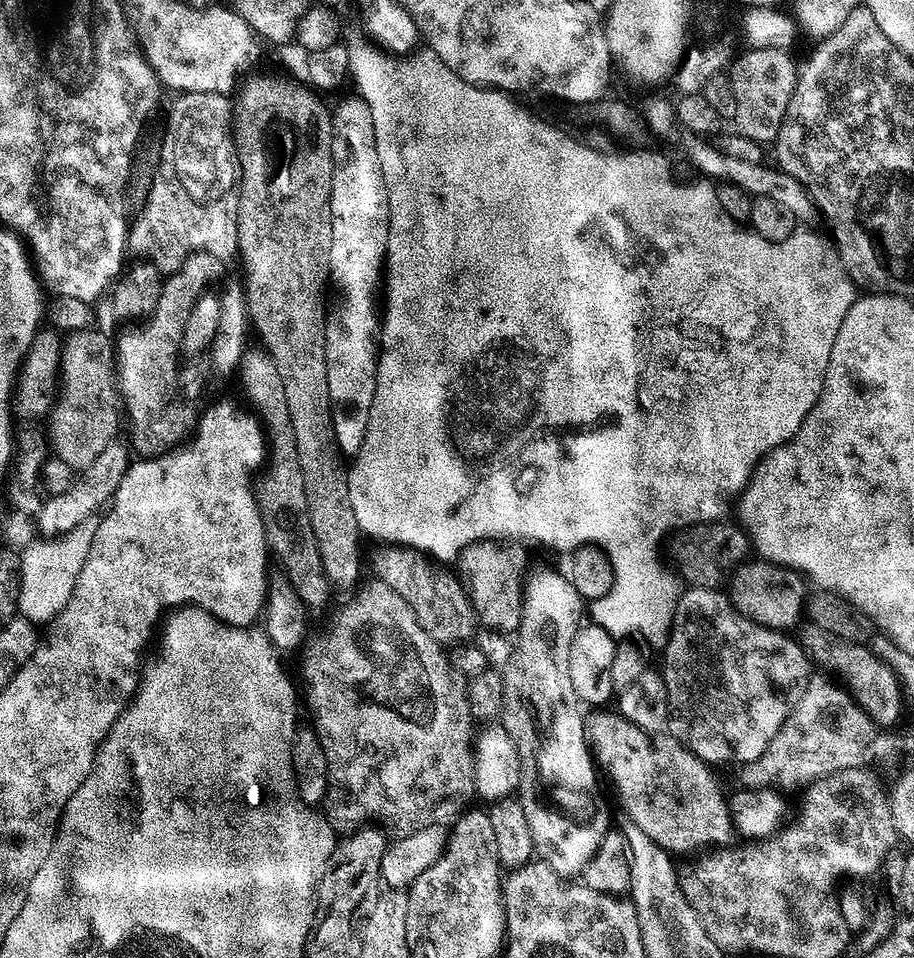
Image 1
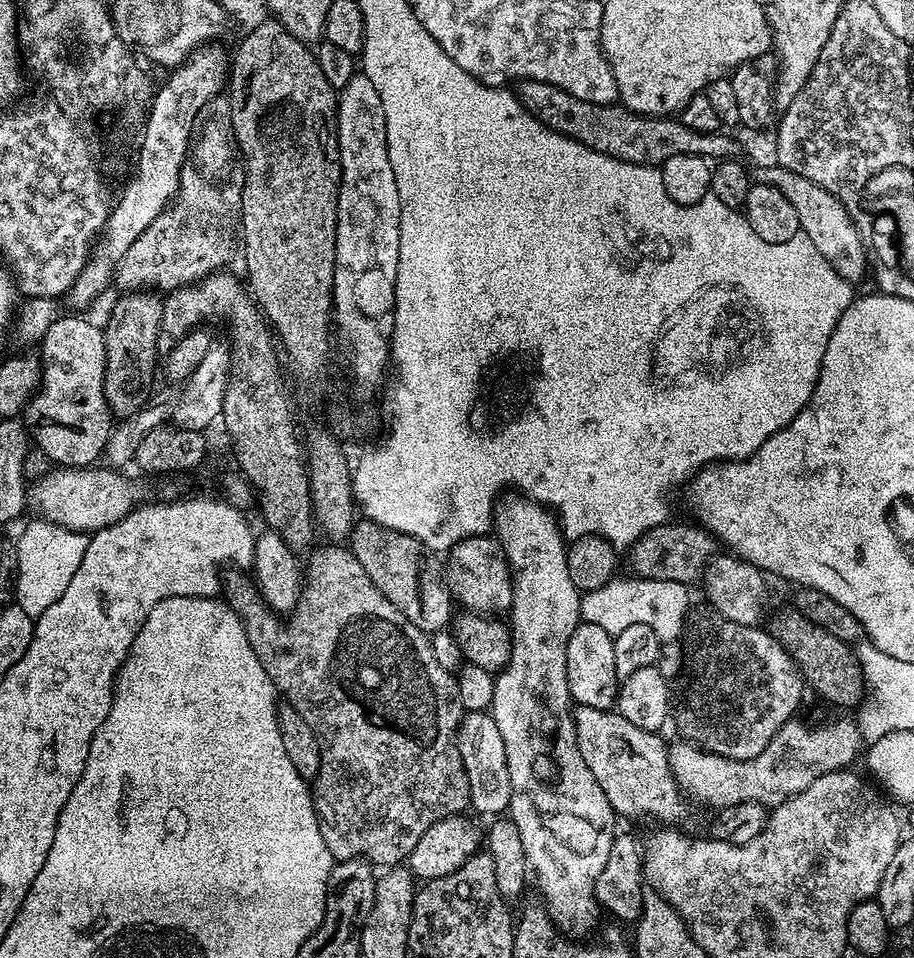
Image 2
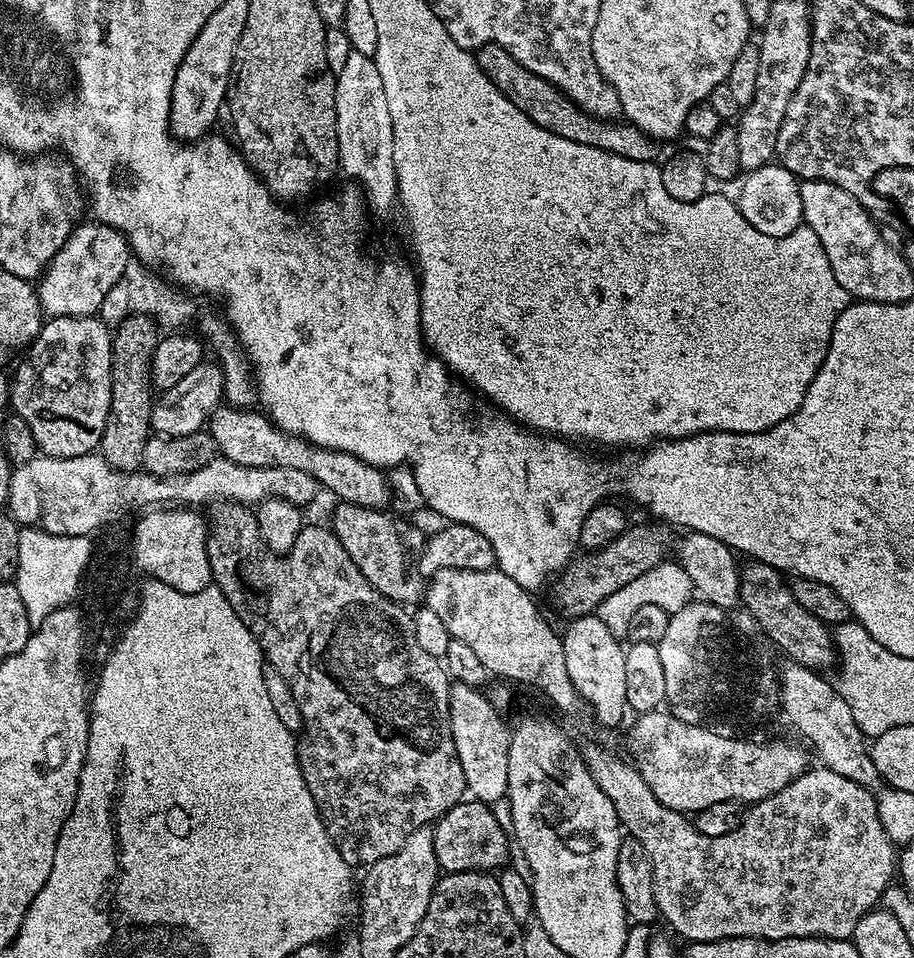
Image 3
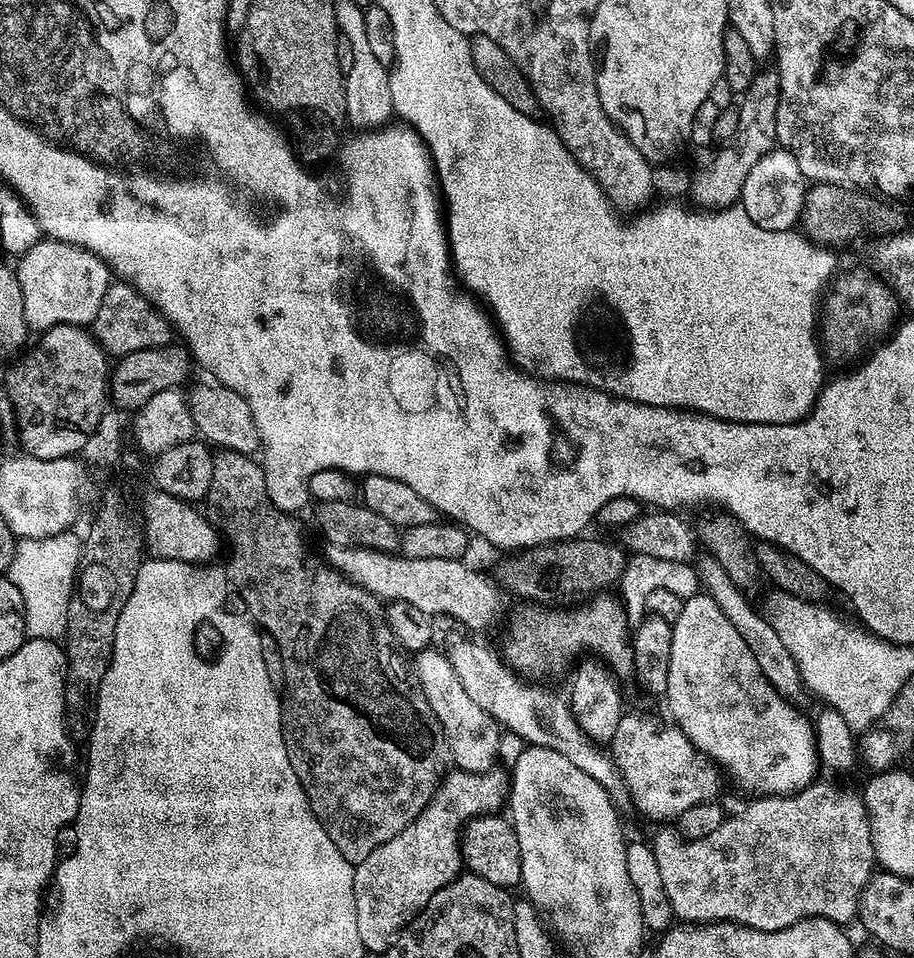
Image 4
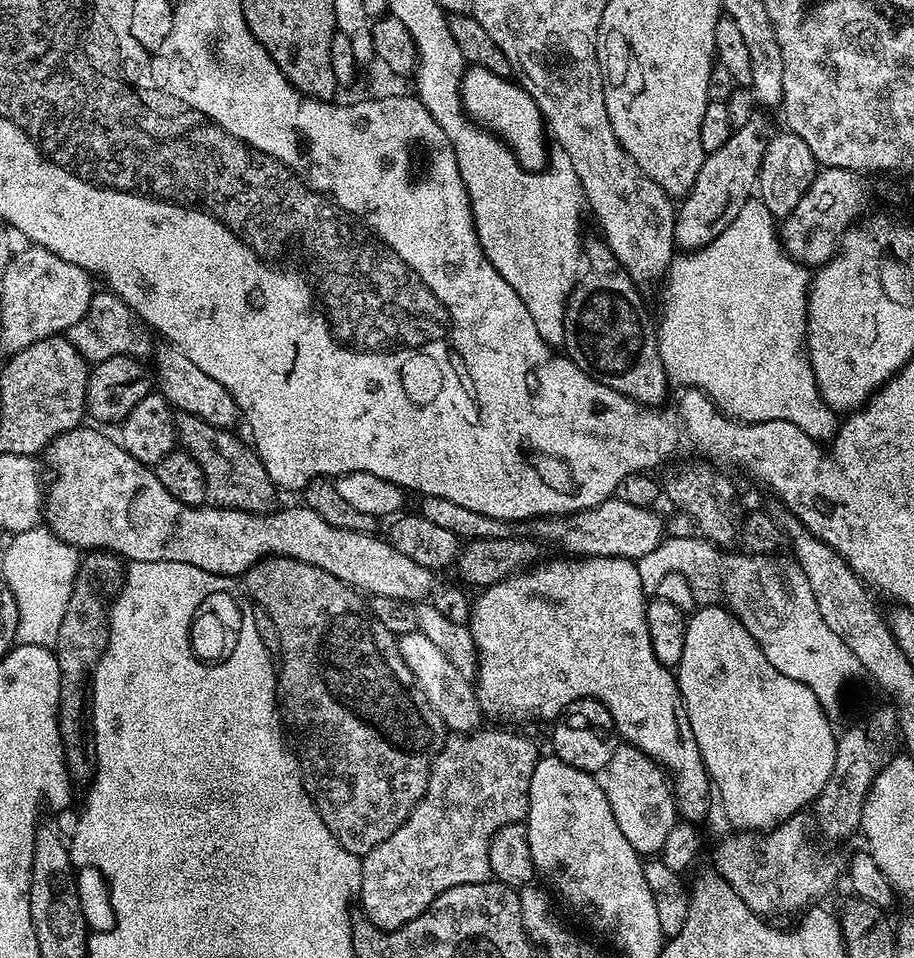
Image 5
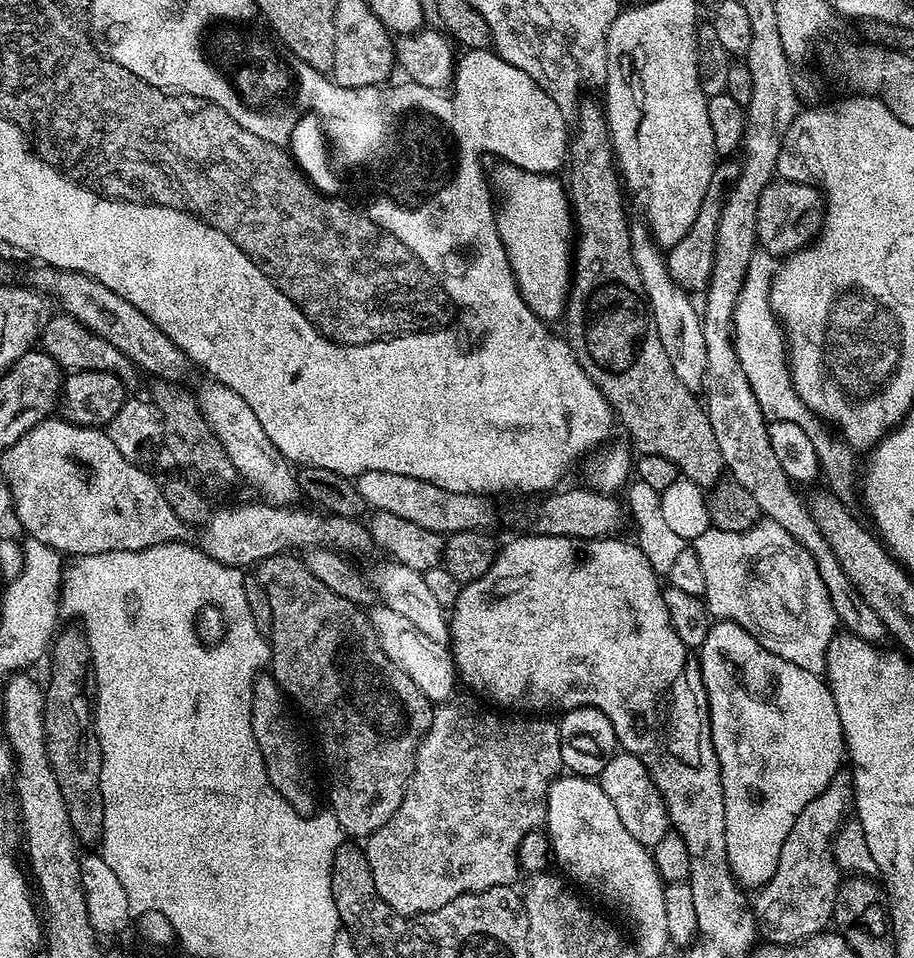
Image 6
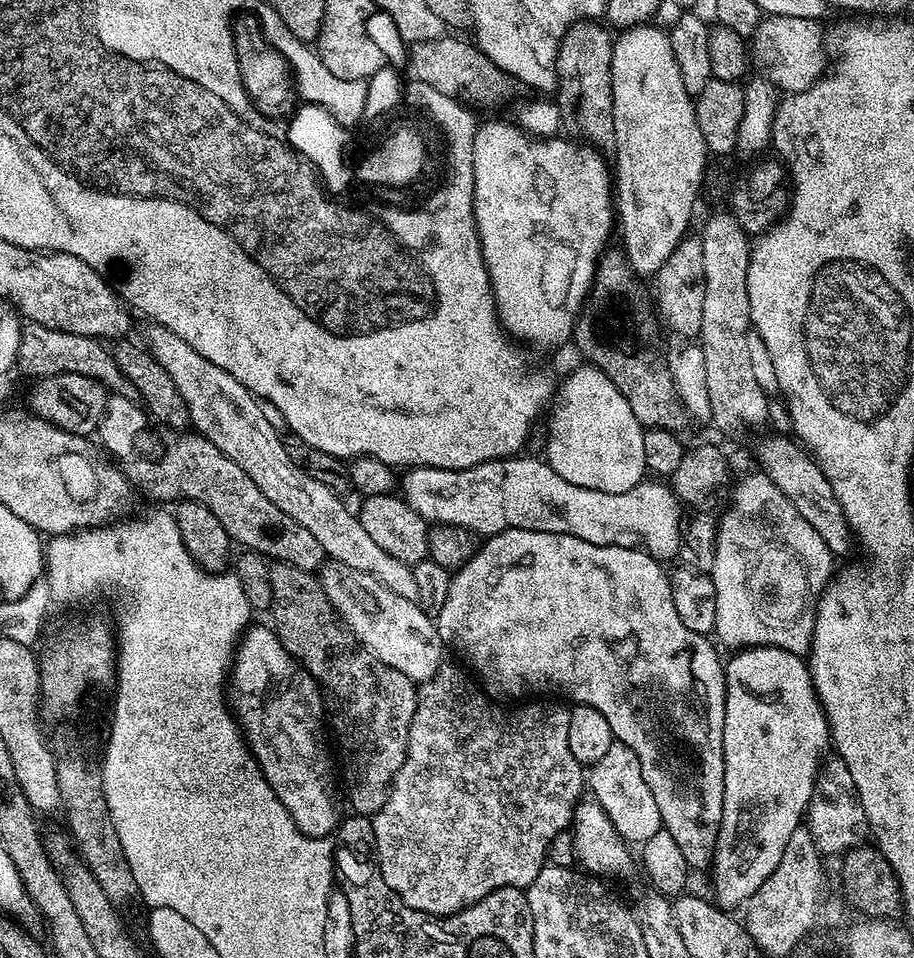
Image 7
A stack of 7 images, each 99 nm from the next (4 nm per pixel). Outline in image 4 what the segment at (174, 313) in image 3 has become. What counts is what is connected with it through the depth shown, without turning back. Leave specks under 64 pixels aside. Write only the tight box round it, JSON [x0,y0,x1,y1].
[90,282,174,358]

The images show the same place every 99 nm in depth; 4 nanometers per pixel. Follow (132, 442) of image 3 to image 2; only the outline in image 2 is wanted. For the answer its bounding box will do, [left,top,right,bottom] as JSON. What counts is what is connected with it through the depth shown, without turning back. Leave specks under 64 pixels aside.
[103,290,164,418]

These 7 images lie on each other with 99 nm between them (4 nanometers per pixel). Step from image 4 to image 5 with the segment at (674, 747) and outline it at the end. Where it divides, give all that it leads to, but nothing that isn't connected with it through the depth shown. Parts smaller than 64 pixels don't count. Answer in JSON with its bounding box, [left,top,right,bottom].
[602,742,678,858]

